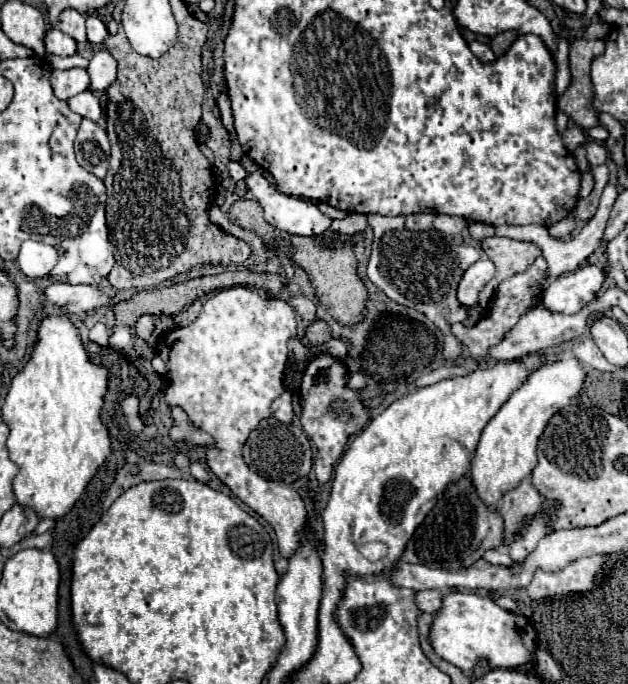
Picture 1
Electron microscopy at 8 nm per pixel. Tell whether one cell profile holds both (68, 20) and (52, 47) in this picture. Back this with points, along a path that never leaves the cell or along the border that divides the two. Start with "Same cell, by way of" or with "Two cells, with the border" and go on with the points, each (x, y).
Two cells, with the border (53, 26), (59, 29), (59, 31), (70, 35), (75, 41), (78, 41), (80, 46)

